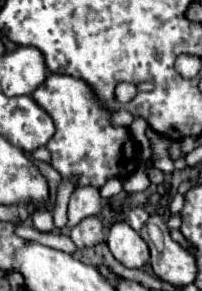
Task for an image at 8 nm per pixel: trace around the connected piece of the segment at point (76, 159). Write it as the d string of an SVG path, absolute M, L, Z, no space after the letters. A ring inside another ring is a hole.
M49 74L31 98L53 118L55 134L47 142L47 150L51 152L51 166L63 178L77 174L79 186L93 184L95 188L101 188L109 178L127 178L135 170L137 150L127 128L113 128L109 124L111 112L105 112L105 108L93 100L93 92L89 92L89 86L83 80Z

